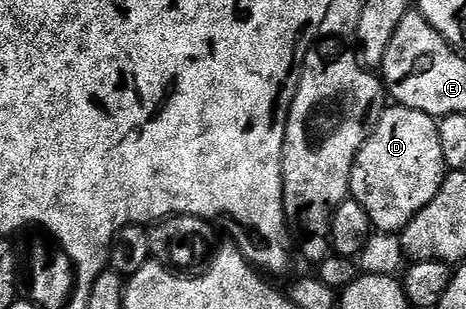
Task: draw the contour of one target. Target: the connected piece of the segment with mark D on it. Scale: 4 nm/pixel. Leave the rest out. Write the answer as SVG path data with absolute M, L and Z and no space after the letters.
M390 105L376 123L377 119L354 160L349 194L370 214L370 222L379 232L398 233L420 209L430 205L447 182L448 151L439 120L428 113Z

